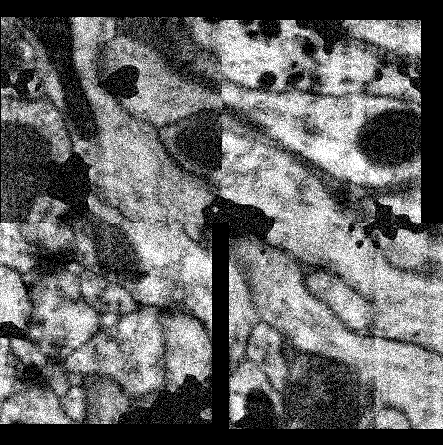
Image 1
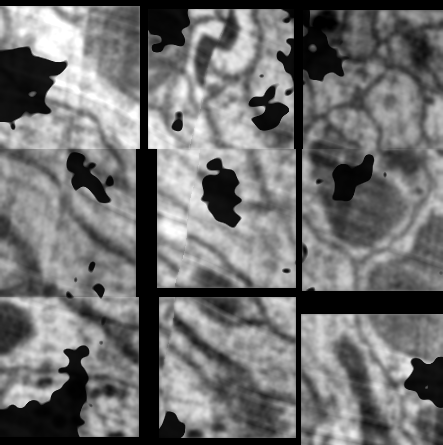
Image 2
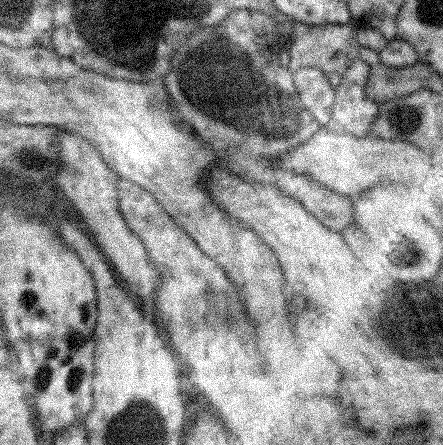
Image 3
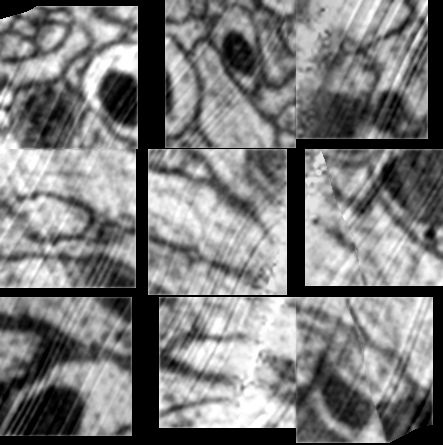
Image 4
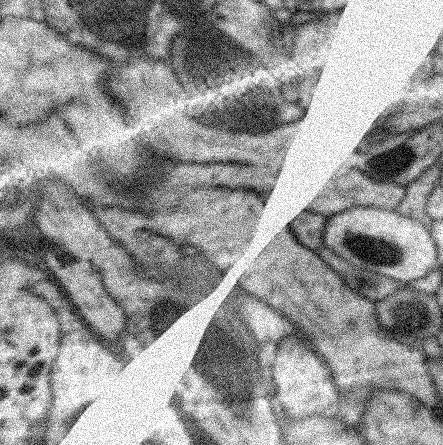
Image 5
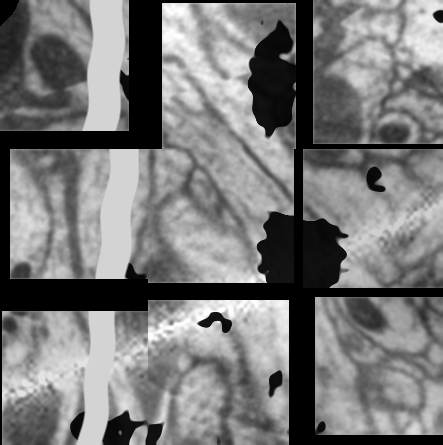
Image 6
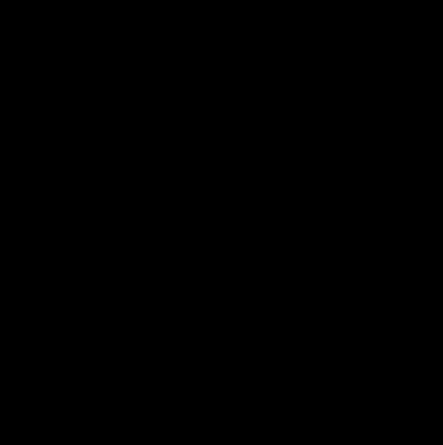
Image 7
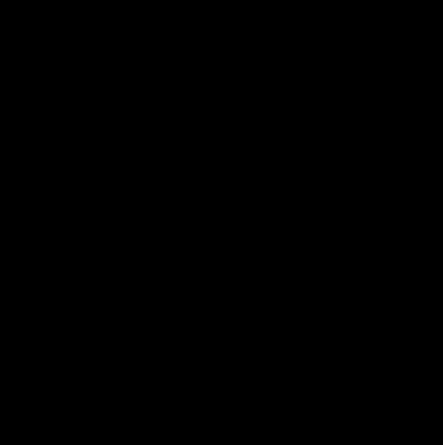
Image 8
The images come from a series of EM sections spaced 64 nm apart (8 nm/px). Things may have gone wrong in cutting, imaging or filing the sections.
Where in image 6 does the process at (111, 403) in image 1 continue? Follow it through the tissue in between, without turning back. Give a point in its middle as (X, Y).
(442, 160)

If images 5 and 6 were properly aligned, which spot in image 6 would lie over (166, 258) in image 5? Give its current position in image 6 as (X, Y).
(208, 220)

